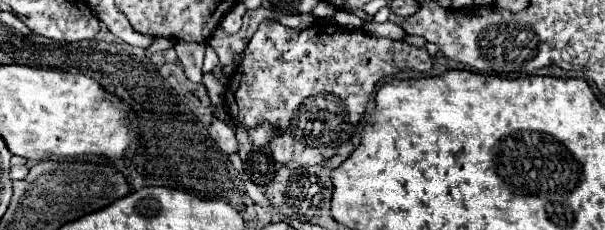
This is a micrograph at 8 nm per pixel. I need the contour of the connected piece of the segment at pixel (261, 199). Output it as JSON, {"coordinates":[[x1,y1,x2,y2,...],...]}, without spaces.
{"coordinates":[[245,180,246,194,257,204,261,204,264,208,270,208,270,203,263,195,263,187,254,184,251,180]]}

